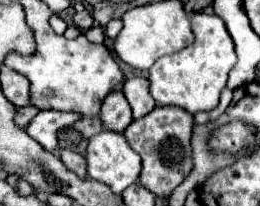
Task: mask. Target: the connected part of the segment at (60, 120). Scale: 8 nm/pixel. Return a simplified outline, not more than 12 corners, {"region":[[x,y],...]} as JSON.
{"region":[[38,112],[24,128],[46,152],[56,152],[58,130],[80,116]]}

